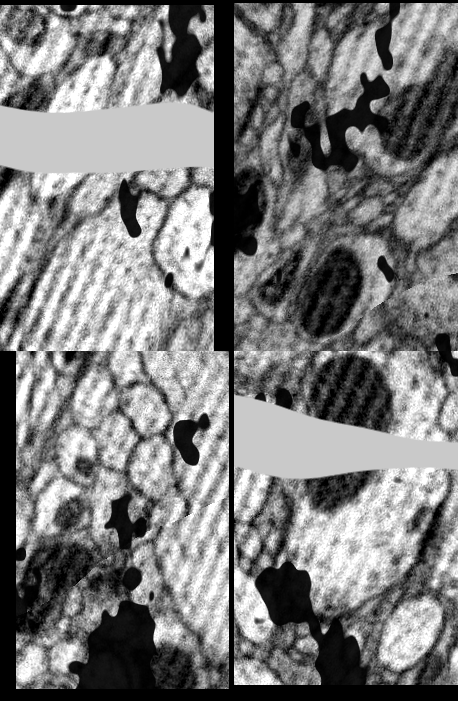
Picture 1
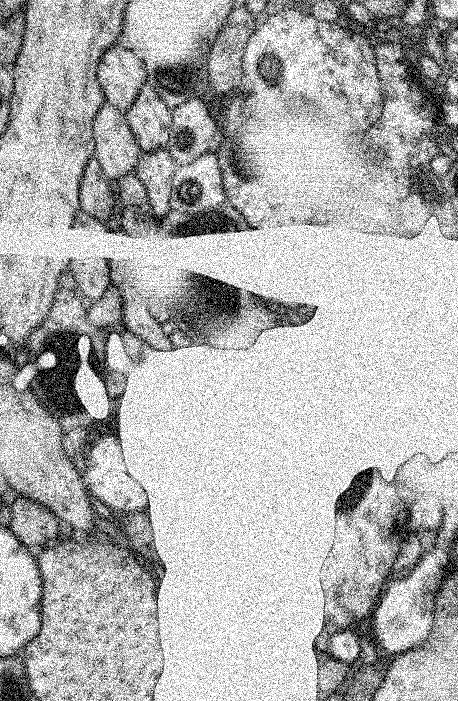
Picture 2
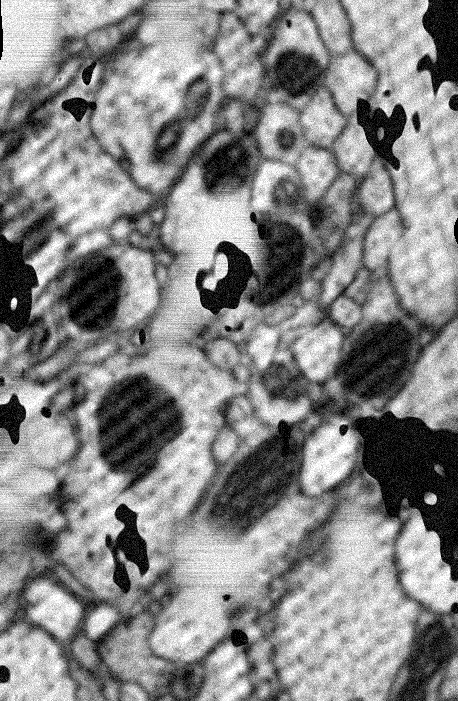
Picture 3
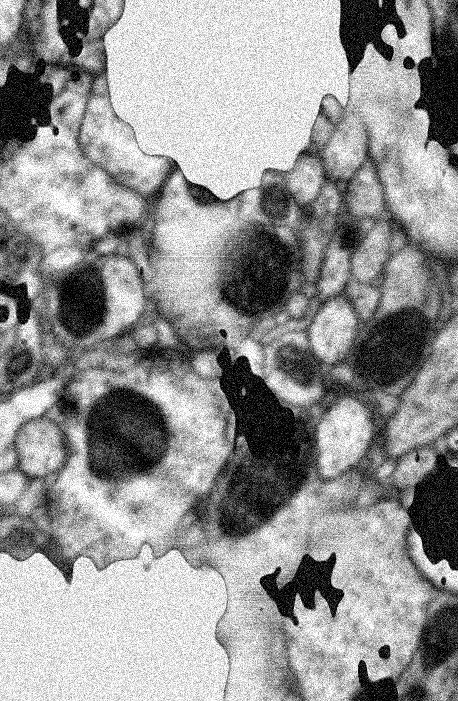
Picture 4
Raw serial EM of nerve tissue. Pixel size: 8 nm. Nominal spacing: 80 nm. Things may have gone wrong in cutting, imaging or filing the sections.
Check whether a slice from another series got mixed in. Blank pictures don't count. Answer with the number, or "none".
none

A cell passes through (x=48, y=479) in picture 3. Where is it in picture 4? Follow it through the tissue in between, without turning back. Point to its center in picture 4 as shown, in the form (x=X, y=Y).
(x=5, y=488)

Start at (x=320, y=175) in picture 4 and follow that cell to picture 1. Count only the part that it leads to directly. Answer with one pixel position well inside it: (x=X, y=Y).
(x=109, y=488)

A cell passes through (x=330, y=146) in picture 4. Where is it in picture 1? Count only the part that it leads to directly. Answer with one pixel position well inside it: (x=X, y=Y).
(x=148, y=469)

